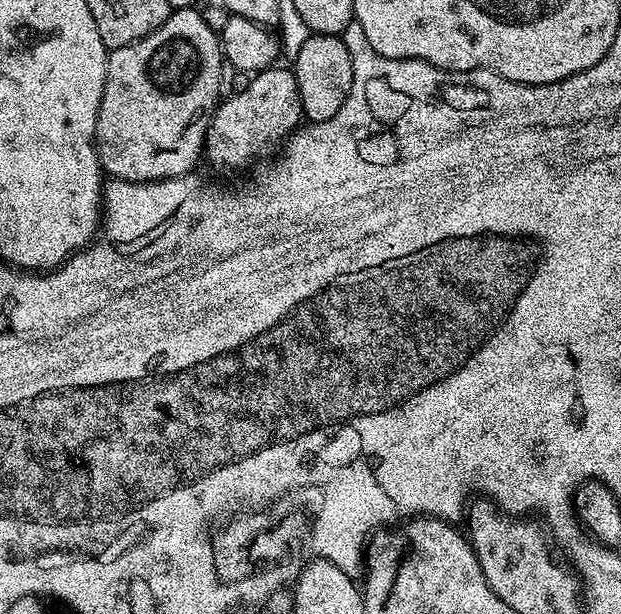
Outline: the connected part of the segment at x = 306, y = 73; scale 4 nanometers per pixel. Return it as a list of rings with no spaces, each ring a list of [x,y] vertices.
[[[309,34],[306,37],[297,48],[297,57],[291,63],[291,71],[299,86],[304,119],[318,124],[327,122],[327,118],[335,118],[335,114],[339,114],[339,106],[347,102],[353,81],[353,56],[341,36]]]

